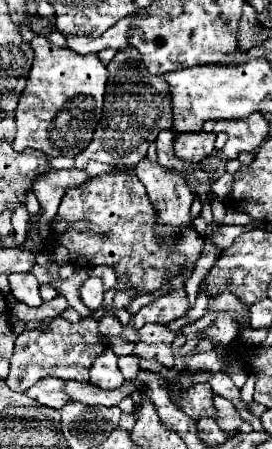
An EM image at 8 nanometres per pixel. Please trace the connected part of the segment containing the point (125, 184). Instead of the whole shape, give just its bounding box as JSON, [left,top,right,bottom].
[51,173,205,295]

